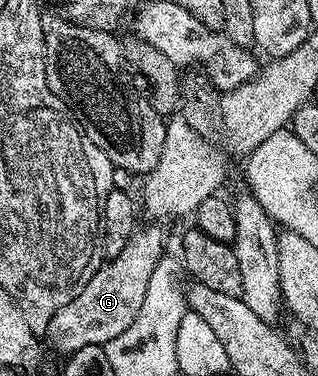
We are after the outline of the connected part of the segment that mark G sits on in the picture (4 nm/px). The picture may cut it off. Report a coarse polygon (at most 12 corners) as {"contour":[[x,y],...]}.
{"contour":[[136,228],[45,337],[61,354],[105,346],[135,320],[166,252]]}

